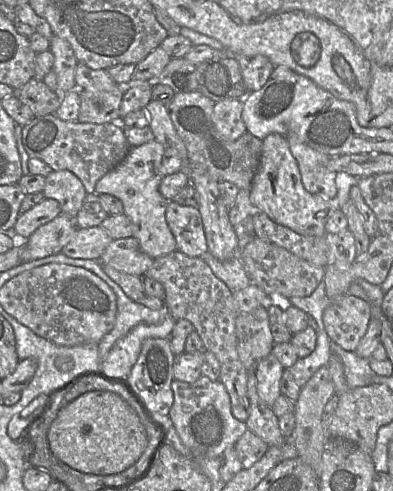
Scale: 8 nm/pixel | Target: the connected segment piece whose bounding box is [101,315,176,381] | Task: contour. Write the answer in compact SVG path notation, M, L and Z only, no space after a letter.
M170 315L160 324L139 324L113 345L102 362L102 371L128 381L132 367L141 352L142 342L147 338L169 339L176 320Z

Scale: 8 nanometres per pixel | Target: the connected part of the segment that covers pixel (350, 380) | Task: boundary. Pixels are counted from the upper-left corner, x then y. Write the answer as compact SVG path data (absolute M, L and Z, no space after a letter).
M330 341L333 357L339 358L344 367L346 382L350 388L369 386L375 374L369 366L369 359L359 357L355 352L344 350Z

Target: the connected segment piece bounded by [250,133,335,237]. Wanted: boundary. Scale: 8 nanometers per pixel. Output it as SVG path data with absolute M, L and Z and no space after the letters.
M271 133L262 140L260 165L252 182L250 199L255 211L265 213L272 221L303 236L325 236L326 221L335 209L335 198L327 200L304 188L298 163L290 151L289 143L278 133Z

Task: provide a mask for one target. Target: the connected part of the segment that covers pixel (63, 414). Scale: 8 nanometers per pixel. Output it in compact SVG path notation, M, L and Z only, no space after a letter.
M94 390L59 408L47 433L52 454L69 467L95 475L120 473L132 466L148 445L146 430L137 414L115 393Z

